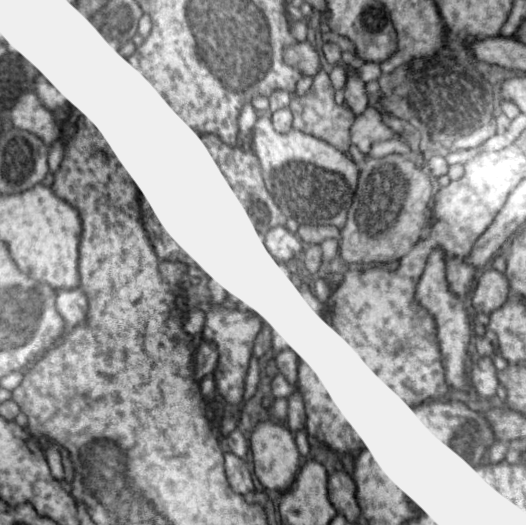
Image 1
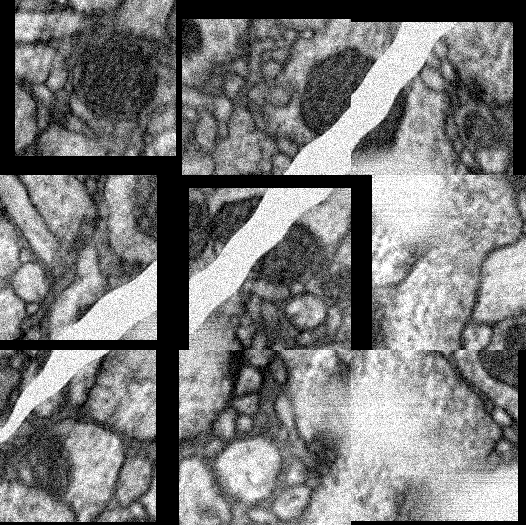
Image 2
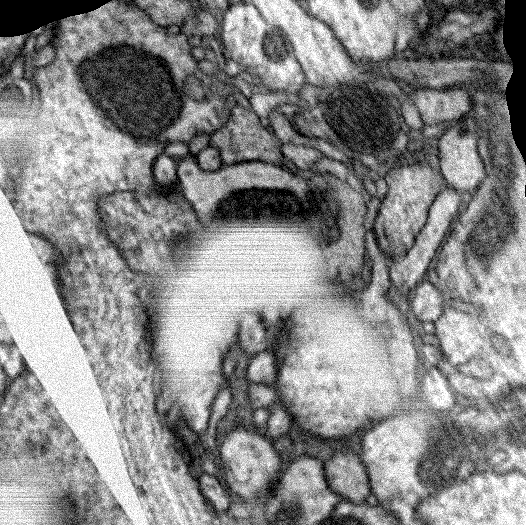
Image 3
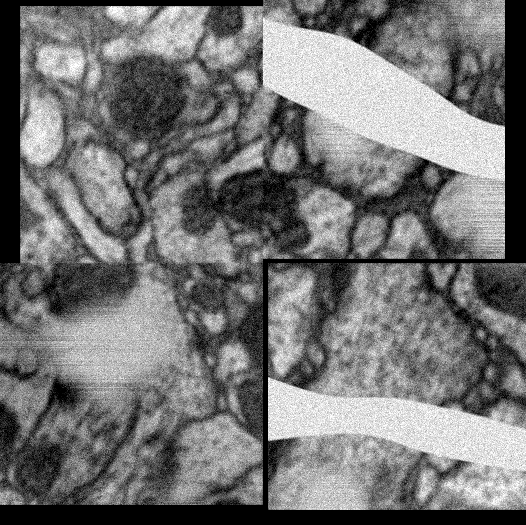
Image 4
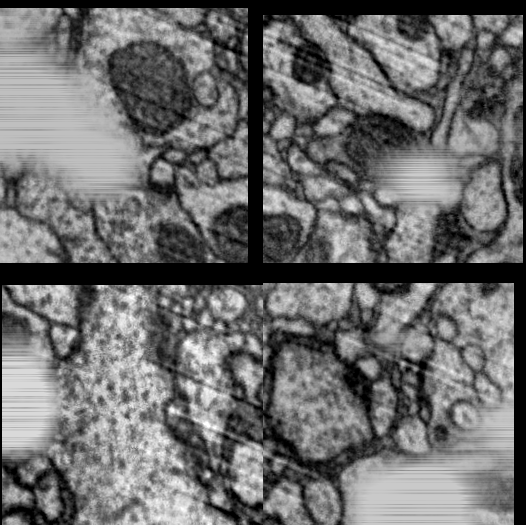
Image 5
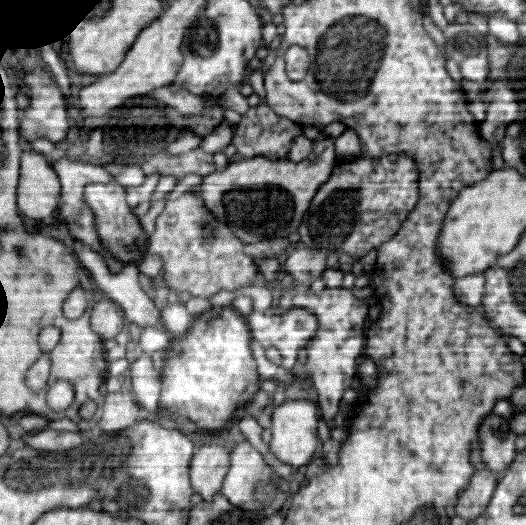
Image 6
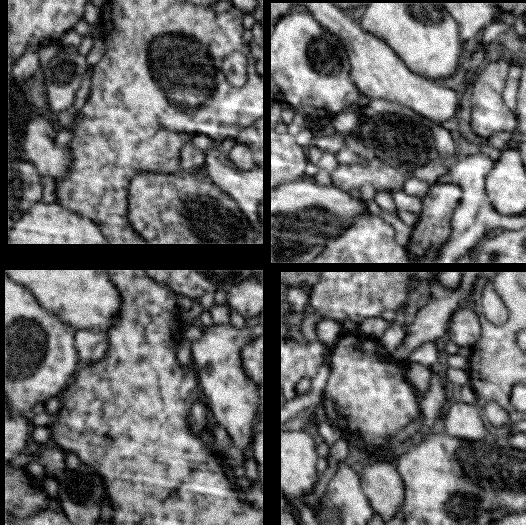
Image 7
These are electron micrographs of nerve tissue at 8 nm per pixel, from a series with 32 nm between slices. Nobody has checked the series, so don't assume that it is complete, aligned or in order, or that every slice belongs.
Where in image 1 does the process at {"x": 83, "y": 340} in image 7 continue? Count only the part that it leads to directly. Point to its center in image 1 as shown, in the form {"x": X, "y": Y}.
{"x": 71, "y": 303}

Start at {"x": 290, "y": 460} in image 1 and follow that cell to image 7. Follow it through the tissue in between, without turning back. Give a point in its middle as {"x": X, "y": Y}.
{"x": 292, "y": 457}

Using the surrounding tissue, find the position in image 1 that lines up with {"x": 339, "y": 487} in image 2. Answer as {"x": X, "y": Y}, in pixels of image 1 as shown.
{"x": 201, "y": 445}

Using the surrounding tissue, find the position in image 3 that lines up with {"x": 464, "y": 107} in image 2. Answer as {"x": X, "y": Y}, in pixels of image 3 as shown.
{"x": 20, "y": 80}

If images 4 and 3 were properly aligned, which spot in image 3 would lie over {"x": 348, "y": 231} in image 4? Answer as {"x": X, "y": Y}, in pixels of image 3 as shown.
{"x": 372, "y": 467}

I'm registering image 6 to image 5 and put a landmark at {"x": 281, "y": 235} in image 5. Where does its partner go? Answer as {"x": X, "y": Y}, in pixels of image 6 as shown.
{"x": 242, "y": 207}

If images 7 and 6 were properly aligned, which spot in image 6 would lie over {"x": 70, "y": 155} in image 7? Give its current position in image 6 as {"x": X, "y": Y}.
{"x": 470, "y": 126}

